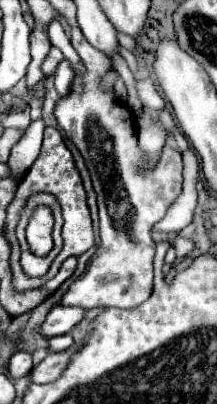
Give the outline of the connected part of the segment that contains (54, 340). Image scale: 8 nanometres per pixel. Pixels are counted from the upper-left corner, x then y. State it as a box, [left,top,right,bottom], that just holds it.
[49,333,75,351]

